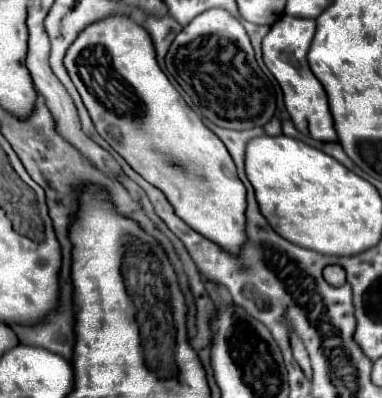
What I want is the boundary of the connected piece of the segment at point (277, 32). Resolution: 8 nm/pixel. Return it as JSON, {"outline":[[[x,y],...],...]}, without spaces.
{"outline":[[[294,16],[280,18],[262,40],[262,58],[264,58],[266,68],[274,74],[274,78],[278,80],[278,84],[284,92],[284,104],[286,104],[286,110],[288,110],[296,130],[300,130],[302,134],[306,134],[314,140],[334,142],[336,132],[332,126],[326,92],[306,62],[306,54],[308,54],[310,42],[314,38],[314,30],[316,30],[314,19],[294,18]]]}

